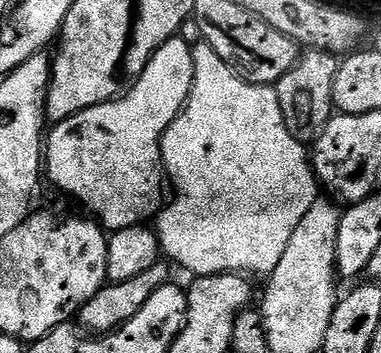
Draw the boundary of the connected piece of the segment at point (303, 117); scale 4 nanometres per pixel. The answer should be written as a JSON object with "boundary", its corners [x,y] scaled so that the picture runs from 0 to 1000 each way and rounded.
{"boundary":[[[808,142],[780,170],[777,184],[719,244],[730,266],[730,300],[740,300],[740,334],[790,402],[827,399],[843,368],[877,326],[877,221],[892,195],[892,170],[874,150]]]}

